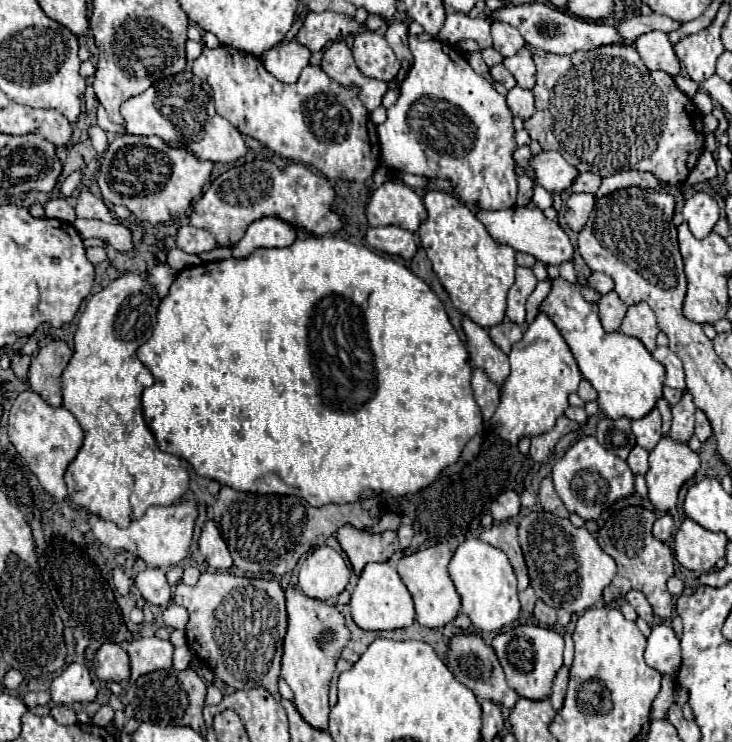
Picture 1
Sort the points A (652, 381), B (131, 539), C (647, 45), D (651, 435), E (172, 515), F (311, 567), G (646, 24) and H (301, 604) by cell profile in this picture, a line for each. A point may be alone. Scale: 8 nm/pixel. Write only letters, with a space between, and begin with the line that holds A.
A
B E
C
D
F
G
H

